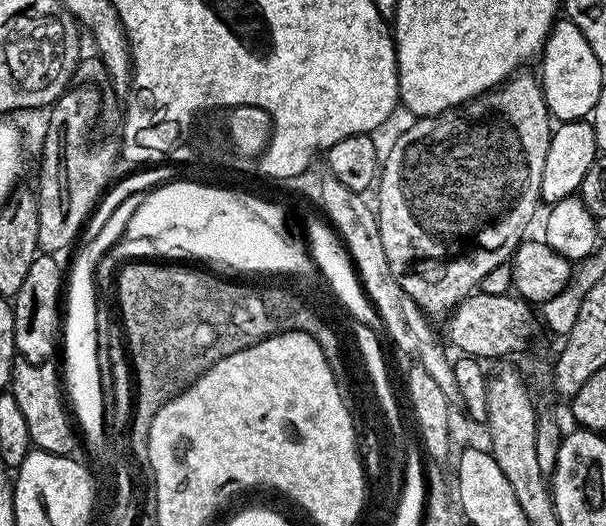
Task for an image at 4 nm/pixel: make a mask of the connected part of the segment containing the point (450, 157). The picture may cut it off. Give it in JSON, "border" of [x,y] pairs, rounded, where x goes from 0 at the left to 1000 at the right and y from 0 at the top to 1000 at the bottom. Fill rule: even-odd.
{"border":[[[853,137],[832,150],[825,162],[814,171],[805,171],[789,186],[781,186],[776,196],[777,207],[820,209],[820,217],[799,217],[784,232],[779,224],[759,217],[766,213],[741,213],[738,217],[716,217],[703,224],[686,224],[675,247],[660,255],[660,264],[640,285],[630,308],[630,321],[624,331],[624,357],[627,354],[627,392],[620,409],[622,424],[627,428],[630,466],[635,471],[637,494],[650,515],[653,529],[675,557],[700,595],[706,601],[728,597],[738,601],[752,587],[752,582],[766,567],[787,557],[794,532],[809,517],[809,510],[822,510],[833,504],[851,481],[860,460],[866,458],[871,428],[884,407],[884,390],[893,390],[894,378],[891,359],[894,357],[894,319],[901,312],[901,289],[908,281],[913,241],[904,240],[908,219],[904,200],[898,188],[896,162],[888,154],[886,143],[863,141]]]}

